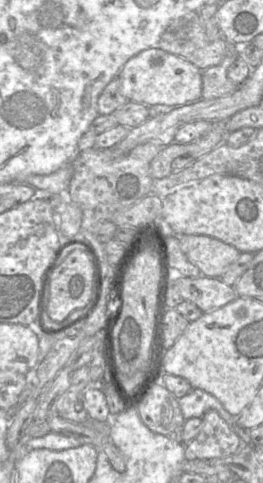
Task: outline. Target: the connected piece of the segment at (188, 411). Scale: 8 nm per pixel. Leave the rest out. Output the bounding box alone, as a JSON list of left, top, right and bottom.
[178,388,234,427]

